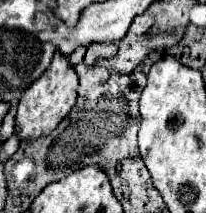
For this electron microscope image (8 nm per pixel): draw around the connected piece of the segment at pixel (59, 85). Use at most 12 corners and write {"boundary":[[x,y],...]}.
{"boundary":[[62,53],[22,93],[20,141],[46,137],[76,103]]}

